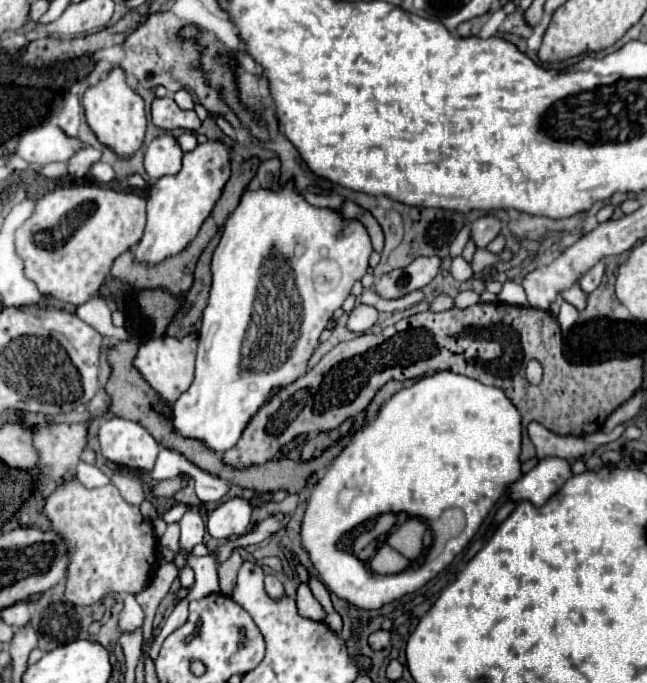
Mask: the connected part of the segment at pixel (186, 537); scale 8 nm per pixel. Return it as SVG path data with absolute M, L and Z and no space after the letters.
M187 510L185 516L181 518L179 526L181 526L181 554L189 554L191 548L195 544L199 544L203 540L205 534L205 520L201 514L193 514L195 510Z

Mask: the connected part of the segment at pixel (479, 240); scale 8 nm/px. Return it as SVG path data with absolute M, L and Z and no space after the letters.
M481 216L471 224L471 240L479 246L485 248L499 232L501 232L501 220L495 216Z

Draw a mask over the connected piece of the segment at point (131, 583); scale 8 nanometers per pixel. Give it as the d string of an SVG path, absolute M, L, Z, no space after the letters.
M77 480L63 482L45 500L43 514L51 522L51 530L61 536L67 546L69 566L65 576L65 598L79 606L91 606L113 592L143 592L159 566L159 542L153 524L143 518L139 506L127 504L113 484L101 488L85 488Z

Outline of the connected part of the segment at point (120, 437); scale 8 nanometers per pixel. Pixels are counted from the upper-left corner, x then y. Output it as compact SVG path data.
M117 416L101 422L99 444L101 454L109 462L147 472L153 470L153 462L161 448L157 442L153 442L153 436L143 426Z

